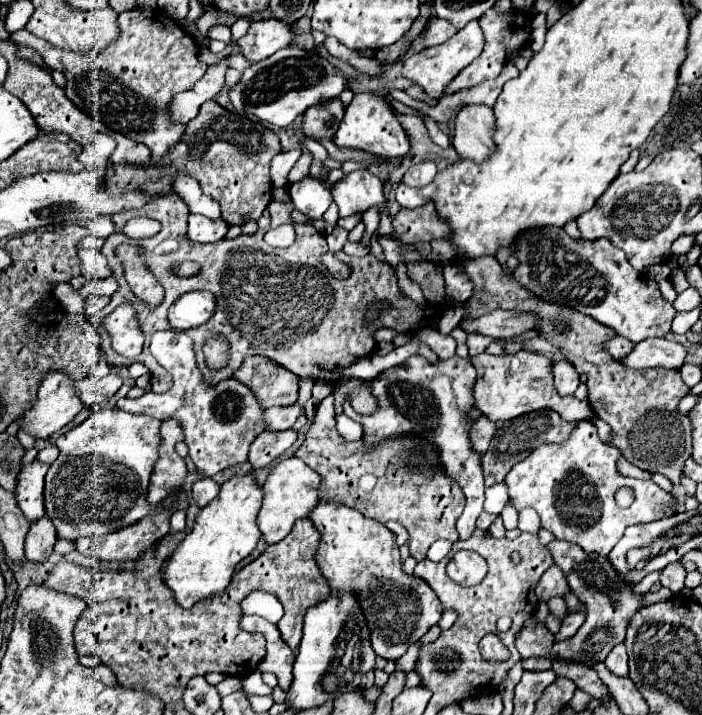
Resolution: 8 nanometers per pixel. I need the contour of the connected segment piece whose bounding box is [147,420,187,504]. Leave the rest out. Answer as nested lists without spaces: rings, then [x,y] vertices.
[[[167,420],[161,424],[161,442],[159,442],[159,458],[155,462],[147,500],[149,504],[159,504],[165,496],[173,494],[183,486],[187,468],[181,456],[175,452],[175,444],[181,442],[181,428],[177,420]]]

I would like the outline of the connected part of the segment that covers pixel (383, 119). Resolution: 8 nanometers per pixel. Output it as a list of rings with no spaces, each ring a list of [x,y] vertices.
[[[355,94],[345,110],[345,116],[333,136],[333,144],[339,148],[353,148],[377,158],[397,158],[409,152],[409,138],[391,112],[391,106],[379,94]]]

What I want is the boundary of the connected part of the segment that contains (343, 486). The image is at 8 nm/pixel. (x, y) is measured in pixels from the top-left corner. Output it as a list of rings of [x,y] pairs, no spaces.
[[[327,396],[319,404],[307,438],[295,456],[321,474],[319,500],[347,504],[379,522],[397,520],[403,524],[409,532],[409,554],[417,562],[425,560],[425,554],[435,540],[445,538],[455,542],[459,538],[455,522],[463,512],[465,496],[459,484],[445,474],[437,448],[423,438],[403,434],[385,440],[379,446],[365,446],[363,440],[347,442],[335,430],[333,396]]]

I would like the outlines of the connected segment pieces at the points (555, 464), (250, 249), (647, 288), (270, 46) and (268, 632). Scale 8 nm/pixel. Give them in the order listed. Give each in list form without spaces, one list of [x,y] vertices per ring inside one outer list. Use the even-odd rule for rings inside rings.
[[[581,420],[569,440],[561,444],[543,444],[511,468],[505,478],[509,502],[517,510],[537,510],[543,528],[553,532],[557,540],[573,542],[587,554],[607,556],[617,540],[621,540],[627,526],[675,516],[671,494],[663,492],[655,482],[625,478],[617,472],[619,456],[621,452],[617,452],[617,448],[599,440],[593,422]],[[623,486],[627,486],[635,498],[625,510],[615,504],[615,492]]]
[[[165,194],[157,196],[153,204],[145,204],[143,210],[137,212],[123,212],[111,218],[115,224],[115,232],[107,238],[103,254],[109,260],[109,266],[113,268],[113,276],[119,282],[119,290],[113,294],[111,302],[91,318],[91,324],[103,338],[103,350],[109,358],[111,366],[129,366],[133,360],[119,356],[111,348],[111,338],[103,326],[103,318],[111,314],[119,304],[133,304],[141,332],[145,334],[145,346],[143,352],[135,358],[137,362],[143,362],[151,370],[151,384],[153,392],[161,394],[171,388],[173,380],[169,372],[157,364],[157,360],[149,352],[149,340],[155,330],[161,330],[169,324],[167,310],[169,306],[185,292],[191,290],[209,290],[217,296],[217,312],[215,316],[197,328],[187,330],[187,334],[193,338],[197,346],[197,362],[203,372],[203,376],[211,384],[219,384],[221,380],[227,380],[233,376],[233,372],[241,366],[245,356],[267,356],[275,360],[277,364],[285,366],[287,370],[295,372],[301,378],[313,378],[313,380],[327,380],[337,382],[341,378],[341,372],[351,366],[359,356],[369,356],[374,352],[376,342],[373,340],[373,332],[377,328],[393,328],[397,332],[415,332],[423,326],[427,326],[427,318],[433,318],[437,314],[435,308],[419,306],[411,298],[403,296],[397,286],[397,276],[389,264],[383,264],[375,260],[371,254],[363,258],[351,258],[343,252],[337,252],[335,256],[343,262],[351,262],[351,276],[347,280],[335,280],[331,274],[327,274],[325,266],[319,262],[319,256],[327,252],[327,240],[321,232],[317,232],[311,224],[295,224],[297,240],[293,246],[281,250],[271,248],[265,244],[263,236],[265,230],[259,230],[253,236],[239,236],[233,240],[221,240],[215,244],[193,244],[187,234],[187,208],[181,196],[177,194]],[[135,216],[147,216],[155,218],[163,224],[161,232],[145,238],[145,240],[131,240],[127,238],[121,228],[129,218]],[[119,244],[131,244],[143,248],[143,260],[145,266],[153,272],[157,282],[165,288],[165,300],[155,310],[149,310],[129,288],[125,280],[125,272],[121,268],[121,258],[115,256],[115,248]],[[183,260],[195,260],[201,264],[201,272],[193,278],[179,278],[169,268],[183,262]],[[373,302],[387,302],[387,312],[379,314],[377,320],[363,322],[363,316],[367,308]],[[221,336],[229,342],[229,362],[225,368],[211,370],[205,364],[203,344],[205,338]]]
[[[533,228],[519,236],[515,256],[521,260],[521,266],[515,268],[513,276],[521,286],[537,292],[543,300],[577,308],[577,312],[613,328],[633,344],[653,336],[663,338],[671,330],[675,318],[673,304],[663,300],[657,282],[637,272],[625,260],[625,252],[609,240],[573,240],[561,228]],[[553,242],[563,252],[555,252]]]
[[[271,18],[267,22],[251,22],[247,34],[239,38],[237,44],[249,62],[261,62],[277,50],[293,44],[293,38],[293,24],[281,24],[281,20]]]
[[[243,616],[241,628],[247,632],[261,632],[267,640],[267,656],[257,666],[259,672],[273,672],[279,680],[281,690],[289,690],[293,682],[293,650],[283,642],[275,624],[259,616]]]

